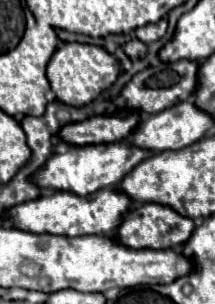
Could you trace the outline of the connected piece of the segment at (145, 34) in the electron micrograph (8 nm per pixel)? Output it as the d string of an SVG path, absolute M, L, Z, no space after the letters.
M160 20L156 24L146 24L146 26L142 26L142 28L136 30L136 38L142 40L144 44L156 42L156 40L160 40L166 34L166 26L168 26L166 20Z

